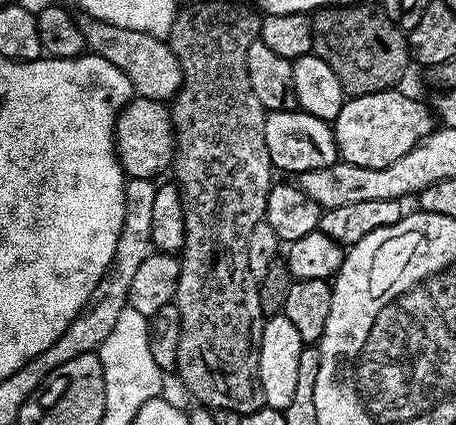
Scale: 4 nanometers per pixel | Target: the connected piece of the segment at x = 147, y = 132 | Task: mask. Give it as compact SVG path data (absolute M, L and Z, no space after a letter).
M136 96L129 100L116 119L116 159L125 177L133 180L157 179L159 172L173 167L176 154L176 132L172 128L169 105L162 100Z

